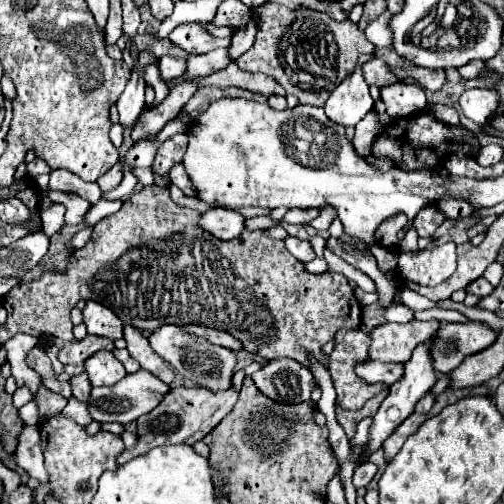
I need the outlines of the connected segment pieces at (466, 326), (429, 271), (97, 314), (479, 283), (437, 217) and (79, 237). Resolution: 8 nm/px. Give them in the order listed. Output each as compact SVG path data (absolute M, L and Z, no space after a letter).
M443 323L431 349L435 371L453 371L455 365L459 365L467 355L479 353L489 347L495 337L497 333L491 331L485 323Z
M443 243L431 249L423 249L417 255L401 253L397 273L415 285L435 287L451 277L455 267L455 243Z
M87 301L85 309L83 309L83 317L85 317L83 323L87 325L87 331L91 335L99 335L99 337L115 335L115 337L109 337L113 341L123 337L123 323L105 305L101 305L97 301Z
M479 277L479 279L473 281L465 291L467 291L467 293L473 293L473 295L477 295L477 297L485 297L485 295L489 295L489 293L493 291L493 285L491 285L485 277Z
M427 205L427 209L419 211L419 217L415 217L411 227L417 229L419 237L431 237L443 221L447 221L447 217L437 209L437 205Z
M89 227L81 229L79 233L75 233L75 235L73 235L73 239L71 239L73 249L81 249L83 245L87 245L87 241L91 239L91 233L93 233L93 229L89 229Z

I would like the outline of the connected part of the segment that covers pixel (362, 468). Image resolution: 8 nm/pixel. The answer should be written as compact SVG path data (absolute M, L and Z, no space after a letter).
M363 461L361 465L357 465L357 467L355 467L355 475L353 475L353 485L355 485L355 489L367 487L369 481L375 476L375 473L377 473L377 467L375 467L371 461Z

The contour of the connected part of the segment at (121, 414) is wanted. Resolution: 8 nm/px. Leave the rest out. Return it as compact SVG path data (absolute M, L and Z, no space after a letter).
M139 369L137 373L123 377L115 387L93 387L91 397L87 401L87 409L89 409L91 417L99 423L117 421L117 423L127 425L131 421L137 421L141 415L153 411L161 403L161 399L165 397L167 391L169 391L167 383L163 383L153 373L147 373L145 369Z

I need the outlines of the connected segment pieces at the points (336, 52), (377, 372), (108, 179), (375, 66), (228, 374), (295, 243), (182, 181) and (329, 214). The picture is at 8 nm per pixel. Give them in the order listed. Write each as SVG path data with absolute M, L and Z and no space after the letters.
M265 3L261 9L255 9L255 13L259 13L259 33L257 33L253 47L237 59L239 69L251 71L251 73L265 73L265 75L271 73L273 79L287 93L295 95L299 99L299 103L303 103L303 105L323 107L331 89L335 89L335 85L339 85L339 81L343 81L343 77L349 77L355 71L359 57L373 55L373 51L375 51L373 43L369 43L365 39L363 31L351 19L335 21L335 19L327 17L327 13L321 13L321 11L287 9L287 7L275 5L275 3Z
M357 361L355 373L359 379L367 383L385 383L393 385L403 375L403 365L395 363L381 363L381 361Z
M117 163L117 165L113 165L103 177L99 177L97 185L101 187L101 191L107 193L107 191L113 191L115 187L119 187L121 179L123 179L123 171L121 171L121 163Z
M377 57L363 63L363 77L369 85L377 85L377 87L385 87L397 81L391 67L383 59L377 59Z
M161 325L161 329L155 329L149 335L149 345L153 347L153 351L157 355L161 355L175 369L175 373L195 381L201 387L207 387L211 391L221 391L221 389L227 389L231 385L233 369L235 369L235 363L237 363L235 353L225 349L225 347L213 345L205 337L187 333L179 325Z
M289 236L284 240L287 250L299 261L307 263L312 261L316 254L307 240L300 240L297 237Z
M177 163L177 165L173 165L173 167L171 167L169 179L171 179L171 183L173 183L173 185L177 185L185 195L195 195L195 189L193 189L193 185L191 185L191 181L189 181L187 173L185 173L185 167L183 167L181 163Z
M320 209L320 214L315 221L311 221L309 225L313 225L317 230L327 230L327 227L331 225L331 221L333 221L333 217L336 217L337 213L334 209Z

